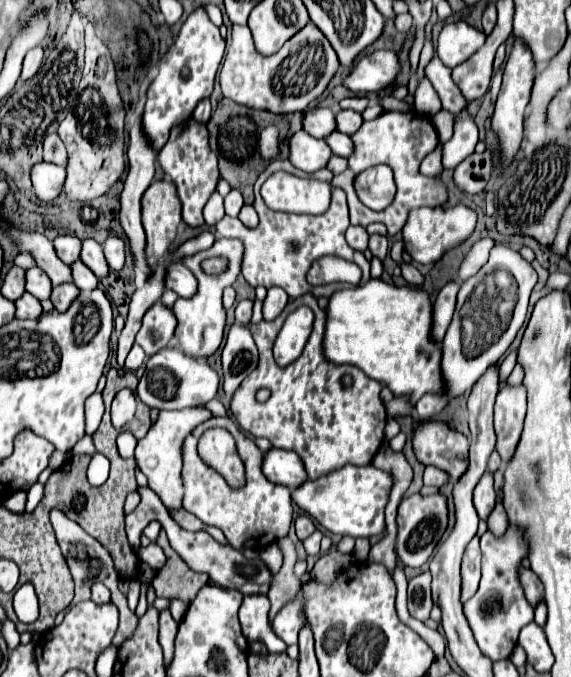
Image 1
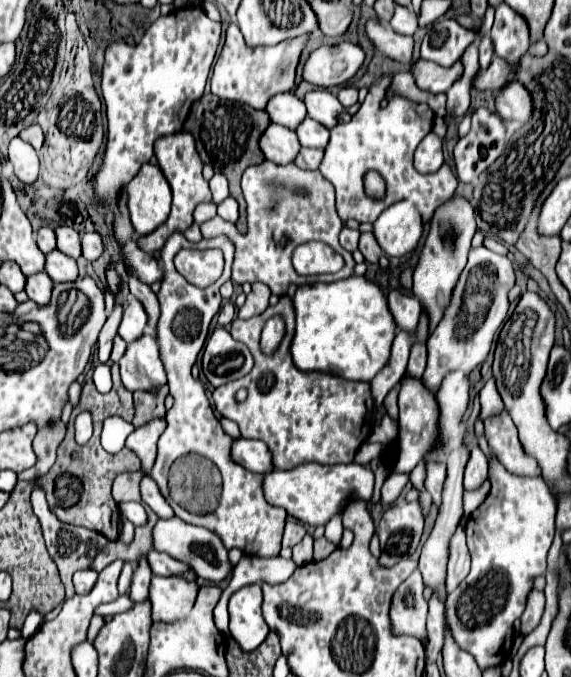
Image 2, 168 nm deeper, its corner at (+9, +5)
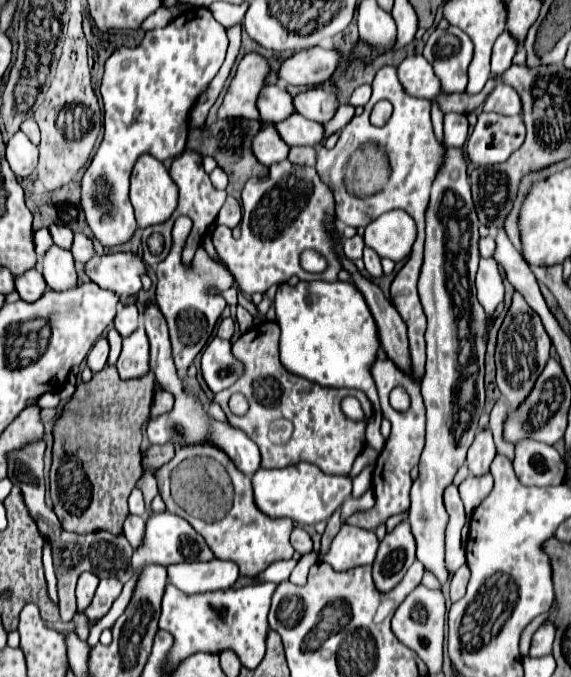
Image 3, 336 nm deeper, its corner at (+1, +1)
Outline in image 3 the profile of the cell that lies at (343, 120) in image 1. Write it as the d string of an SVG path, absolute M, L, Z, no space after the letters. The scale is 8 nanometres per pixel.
M317 87L317 89L297 93L293 97L293 107L303 117L307 117L311 121L317 121L317 123L325 123L337 111L339 101L331 91Z

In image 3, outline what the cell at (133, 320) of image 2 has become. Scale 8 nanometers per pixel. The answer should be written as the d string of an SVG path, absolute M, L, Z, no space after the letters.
M123 305L123 307L119 307L119 311L115 315L115 329L123 337L131 335L137 329L137 317L139 317L139 313L137 313L135 305Z

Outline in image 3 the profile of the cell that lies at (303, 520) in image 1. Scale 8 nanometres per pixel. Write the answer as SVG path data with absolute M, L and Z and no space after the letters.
M295 527L293 533L291 533L291 545L293 549L299 553L299 555L305 555L309 551L313 551L313 543L311 543L311 537L305 529L301 527Z

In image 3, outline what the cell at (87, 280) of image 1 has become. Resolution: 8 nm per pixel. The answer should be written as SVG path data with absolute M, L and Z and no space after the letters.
M49 247L43 257L43 279L53 291L71 289L77 285L77 271L73 267L71 251L61 247Z

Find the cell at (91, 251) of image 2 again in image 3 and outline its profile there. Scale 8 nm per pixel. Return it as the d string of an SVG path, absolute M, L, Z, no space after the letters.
M75 233L71 253L73 253L73 259L75 259L75 263L77 263L77 265L79 265L79 263L87 263L87 261L95 255L93 241L91 241L91 239L87 239L83 233Z

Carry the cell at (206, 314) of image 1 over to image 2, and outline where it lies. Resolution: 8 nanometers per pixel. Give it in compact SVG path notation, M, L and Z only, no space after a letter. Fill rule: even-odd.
M173 233L161 249L161 267L165 277L161 281L161 291L157 293L161 303L161 317L157 323L157 341L161 349L161 359L167 369L169 391L175 397L175 405L167 411L167 429L159 439L159 455L153 465L151 477L157 481L163 497L173 505L175 515L191 525L201 525L223 539L227 549L239 547L245 555L275 557L281 549L281 535L285 527L285 509L267 503L261 483L263 475L245 471L241 465L233 463L231 443L219 417L215 417L203 385L191 377L191 367L201 353L209 323L221 307L219 287L231 279L233 265L233 241L225 235L213 239L201 239L199 243L189 243L181 233ZM181 249L221 249L225 253L225 271L217 283L207 289L191 285L173 265L173 257ZM177 459L177 461L175 461ZM217 469L219 475L211 471ZM169 477L169 483L167 483ZM221 499L221 501L219 501ZM183 507L183 509L181 509ZM205 513L205 515L201 515Z

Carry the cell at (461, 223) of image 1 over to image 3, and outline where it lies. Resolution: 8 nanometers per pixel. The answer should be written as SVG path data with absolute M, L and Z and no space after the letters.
M401 209L389 211L365 227L363 239L381 259L403 261L415 241L415 221Z

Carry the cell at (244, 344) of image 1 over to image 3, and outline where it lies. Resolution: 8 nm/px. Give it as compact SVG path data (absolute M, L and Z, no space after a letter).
M215 337L201 355L201 375L213 393L233 385L243 373L243 365L233 357L231 343Z

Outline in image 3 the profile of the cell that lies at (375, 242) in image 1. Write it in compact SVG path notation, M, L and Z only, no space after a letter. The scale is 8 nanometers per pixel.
M365 249L363 253L363 263L365 263L365 269L371 277L381 277L383 275L383 269L381 269L381 259L379 255L373 251L373 249Z

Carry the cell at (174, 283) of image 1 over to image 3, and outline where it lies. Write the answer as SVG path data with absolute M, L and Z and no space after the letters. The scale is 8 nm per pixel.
M111 253L95 255L85 263L85 275L103 289L111 289L121 295L135 295L141 291L141 275L145 273L145 263L133 253Z

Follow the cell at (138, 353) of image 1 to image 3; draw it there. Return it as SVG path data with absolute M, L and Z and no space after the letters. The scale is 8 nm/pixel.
M115 327L107 329L107 341L109 341L109 359L107 359L107 365L115 365L119 353L121 353L121 335L117 333Z

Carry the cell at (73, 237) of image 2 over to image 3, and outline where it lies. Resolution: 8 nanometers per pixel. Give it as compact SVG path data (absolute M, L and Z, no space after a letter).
M55 223L55 225L49 227L49 233L51 233L55 245L59 245L63 249L69 249L71 247L71 243L73 243L73 231L69 227Z

